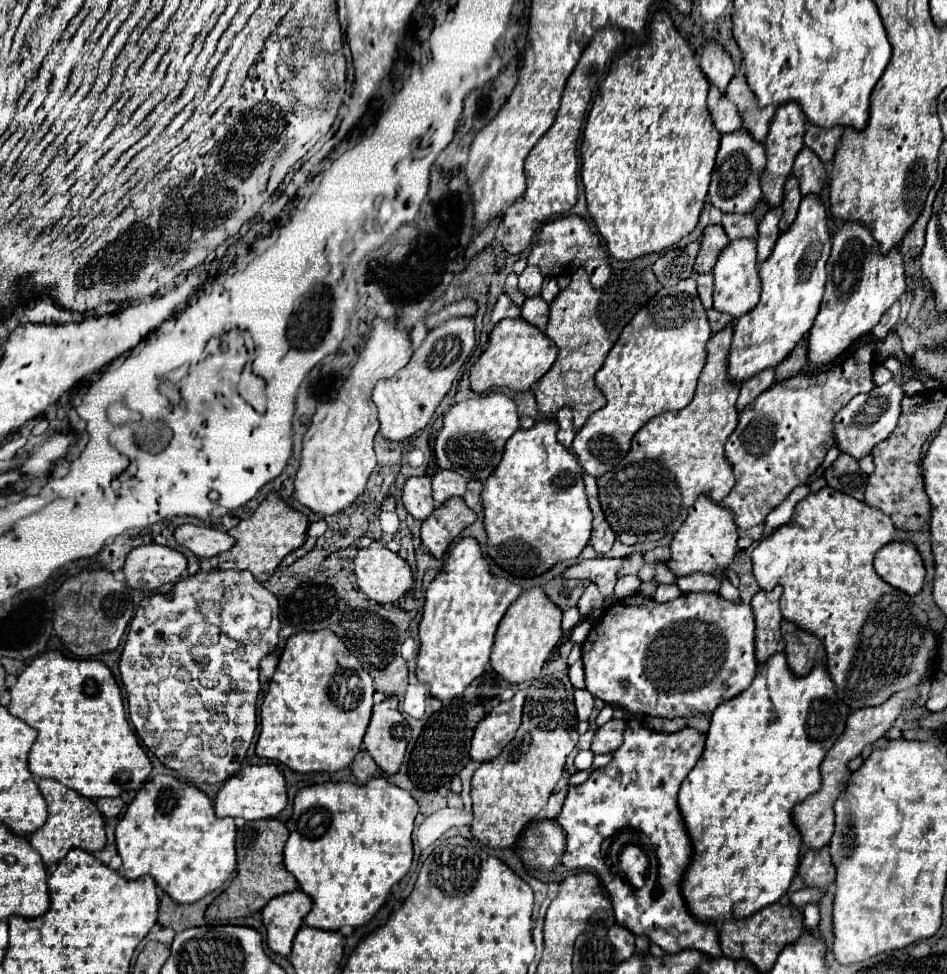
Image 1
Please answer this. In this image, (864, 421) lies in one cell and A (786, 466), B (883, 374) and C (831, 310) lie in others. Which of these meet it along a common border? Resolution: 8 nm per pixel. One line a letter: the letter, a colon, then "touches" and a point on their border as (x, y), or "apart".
A: touches (843, 407)
B: touches (884, 383)
C: apart

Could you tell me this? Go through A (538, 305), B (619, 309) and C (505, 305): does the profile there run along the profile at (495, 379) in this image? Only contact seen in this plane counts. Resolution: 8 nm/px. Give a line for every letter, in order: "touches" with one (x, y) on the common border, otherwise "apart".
A: touches (532, 324)
B: touches (553, 362)
C: touches (506, 318)

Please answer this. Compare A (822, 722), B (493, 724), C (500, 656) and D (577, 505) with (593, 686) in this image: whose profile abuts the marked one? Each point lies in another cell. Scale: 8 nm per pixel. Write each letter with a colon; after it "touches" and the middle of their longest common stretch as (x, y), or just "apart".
A: touches (737, 694)
B: apart
C: apart
D: apart

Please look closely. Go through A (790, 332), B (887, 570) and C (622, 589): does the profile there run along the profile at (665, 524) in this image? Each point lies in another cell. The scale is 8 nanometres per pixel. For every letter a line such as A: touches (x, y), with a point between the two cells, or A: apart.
A: touches (727, 360)
B: apart
C: apart

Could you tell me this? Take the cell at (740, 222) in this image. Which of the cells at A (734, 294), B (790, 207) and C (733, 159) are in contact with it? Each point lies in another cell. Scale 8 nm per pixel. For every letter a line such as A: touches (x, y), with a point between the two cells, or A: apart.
A: touches (744, 238)
B: apart
C: touches (737, 213)

